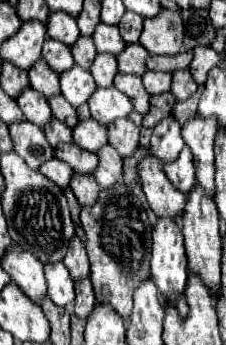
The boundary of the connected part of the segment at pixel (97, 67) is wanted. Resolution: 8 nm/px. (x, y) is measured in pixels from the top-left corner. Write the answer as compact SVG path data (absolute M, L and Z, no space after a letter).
M98 53L90 67L90 73L98 87L112 87L112 79L118 73L116 57L112 53Z

